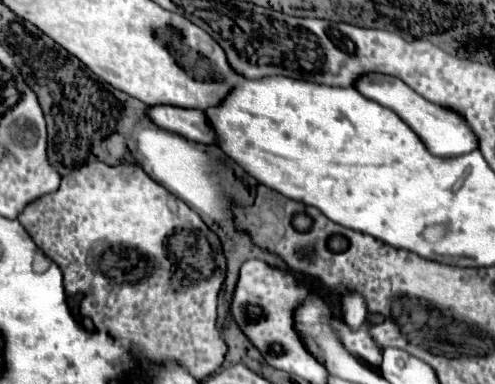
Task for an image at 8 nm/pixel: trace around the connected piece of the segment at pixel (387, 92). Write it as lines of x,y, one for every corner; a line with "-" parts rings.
365,73
355,81
355,89
367,99
395,111
417,133
417,137
427,145
429,153
435,157
441,157
441,159
459,157
459,155
473,151
479,145
477,135
471,131
471,127
461,115
453,113
451,109
443,109
439,105
429,103
427,99
423,99
419,93
415,93
409,85
405,85
397,77
389,77
381,73

